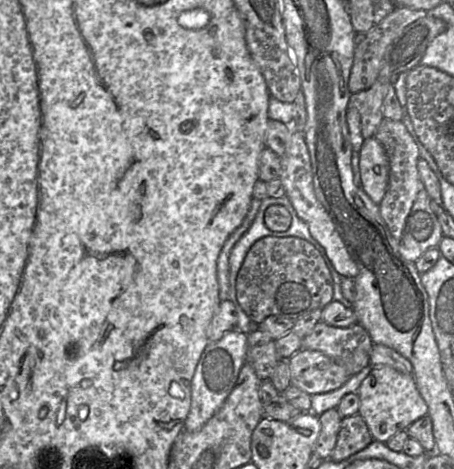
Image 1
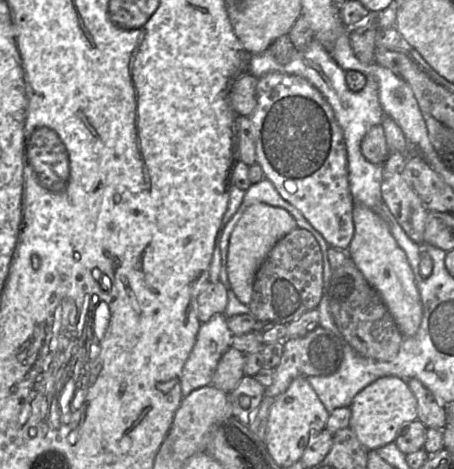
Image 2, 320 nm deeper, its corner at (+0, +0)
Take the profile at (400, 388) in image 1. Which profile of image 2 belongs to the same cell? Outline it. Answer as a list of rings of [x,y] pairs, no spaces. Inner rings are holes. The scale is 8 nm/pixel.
[[[384,376],[358,392],[351,405],[349,427],[359,441],[369,450],[376,450],[395,439],[400,429],[418,419],[417,399],[408,386],[407,380],[397,376]]]

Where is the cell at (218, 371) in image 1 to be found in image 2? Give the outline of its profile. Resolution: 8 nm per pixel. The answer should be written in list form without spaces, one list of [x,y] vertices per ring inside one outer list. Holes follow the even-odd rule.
[[[223,313],[214,315],[208,322],[201,324],[181,373],[183,398],[198,388],[211,385],[218,362],[231,347],[233,336]]]

